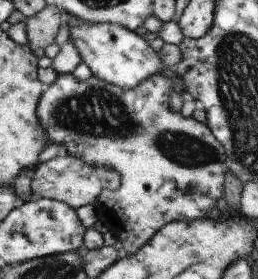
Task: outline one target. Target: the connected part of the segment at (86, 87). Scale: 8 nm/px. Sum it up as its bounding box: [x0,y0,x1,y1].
[38,73,229,255]

